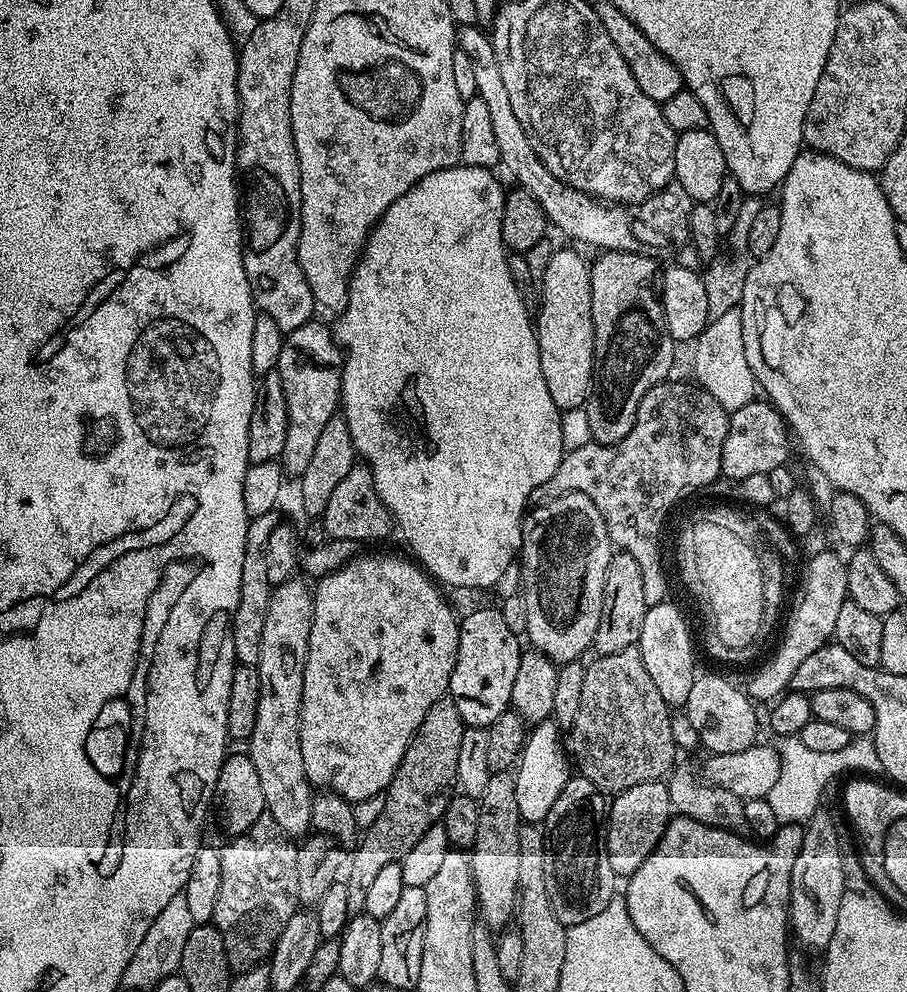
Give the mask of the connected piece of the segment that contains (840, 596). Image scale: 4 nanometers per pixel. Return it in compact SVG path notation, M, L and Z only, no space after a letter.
M829 550L817 556L807 557L808 565L800 576L800 589L796 592L796 601L792 604L792 613L784 624L784 637L776 648L776 653L749 678L746 691L753 701L769 700L775 702L789 691L798 666L814 650L829 643L835 637L834 626L838 623L838 614L848 601L848 583L846 574L848 565L845 557L835 550Z

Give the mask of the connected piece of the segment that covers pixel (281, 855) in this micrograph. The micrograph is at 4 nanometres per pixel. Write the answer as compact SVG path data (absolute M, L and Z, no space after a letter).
M267 814L258 817L248 831L233 835L228 841L228 845L220 848L222 886L218 890L212 923L222 934L233 973L239 974L261 967L262 962L271 957L286 922L290 922L292 915L301 907L298 898L298 854L297 845L280 829L278 822L274 822L274 818Z

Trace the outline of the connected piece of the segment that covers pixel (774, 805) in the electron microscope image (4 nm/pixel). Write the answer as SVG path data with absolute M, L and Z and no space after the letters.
M785 736L777 741L776 749L781 760L780 775L766 798L782 826L807 823L819 811L826 786L840 774L852 772L848 774L876 776L883 768L878 756L864 752L864 737L855 737L845 749L823 754L807 749L797 736Z

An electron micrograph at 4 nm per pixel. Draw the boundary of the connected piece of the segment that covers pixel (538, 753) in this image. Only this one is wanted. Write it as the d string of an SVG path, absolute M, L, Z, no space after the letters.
M555 719L543 720L527 733L524 748L520 751L518 767L514 772L518 810L523 823L539 825L546 818L546 814L550 814L550 806L558 802L558 794L562 794L566 782L570 779L568 764L570 768L570 760L562 743L562 729Z

